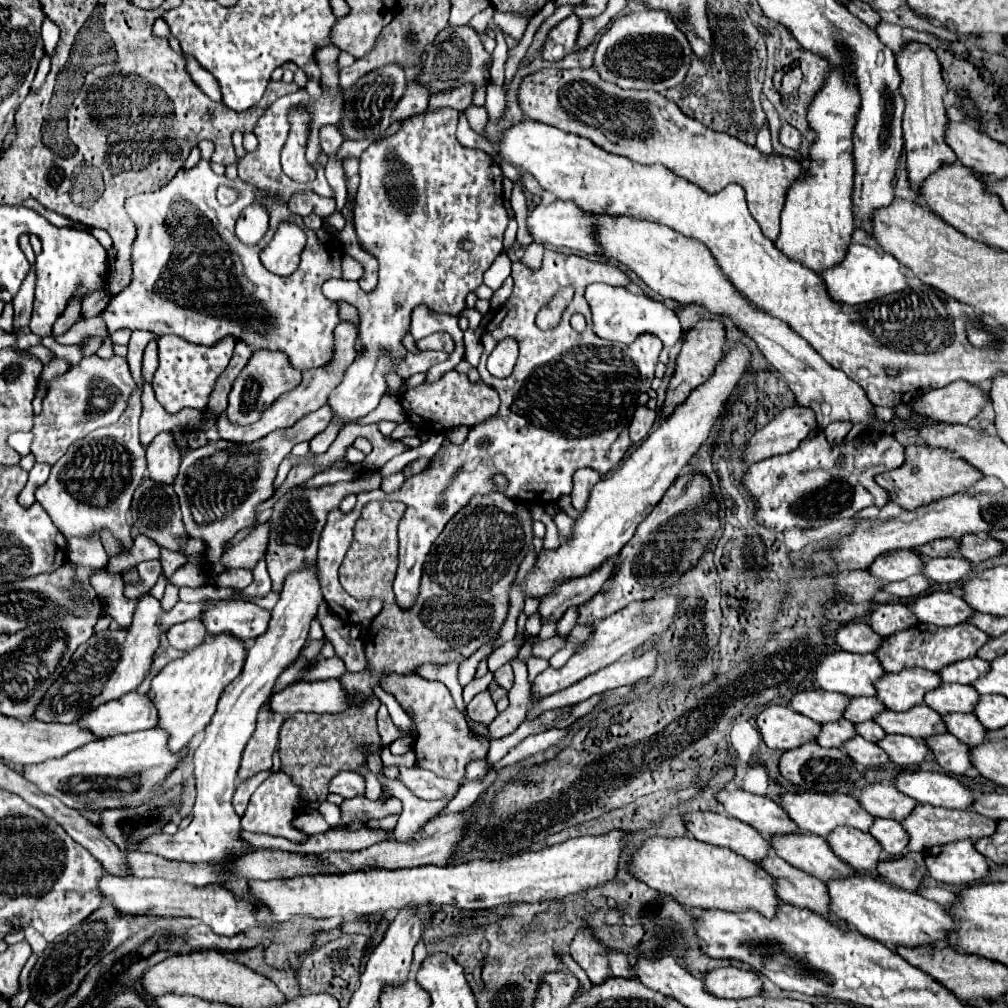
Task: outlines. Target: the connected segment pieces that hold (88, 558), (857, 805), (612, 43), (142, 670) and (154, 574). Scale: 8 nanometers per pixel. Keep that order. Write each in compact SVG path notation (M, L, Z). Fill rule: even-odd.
M97 536L89 540L81 538L67 538L69 552L67 558L79 566L89 566L89 568L105 568L109 556L105 554L103 544L97 540Z
M787 792L781 796L781 806L785 808L785 812L791 816L791 820L797 822L797 826L803 832L811 832L817 836L829 836L835 828L839 826L851 826L857 828L861 832L867 832L873 826L873 816L869 812L865 812L865 808L861 806L861 802L853 796L847 794L821 794L821 792Z
M667 10L629 12L613 20L603 32L593 68L607 82L617 84L623 90L653 90L665 94L669 88L683 84L691 68L691 44L679 30L679 22L669 16Z
M151 592L137 596L137 608L131 626L107 630L105 636L101 636L101 642L93 642L93 638L89 638L85 644L81 644L75 650L65 672L61 672L53 688L49 688L49 694L45 694L45 700L41 708L37 708L35 718L45 722L69 724L75 722L77 716L81 716L81 712L87 712L89 708L97 708L103 702L117 700L133 692L151 670L161 634L167 632L169 626L177 622L199 618L201 610L203 604L191 604L191 602L177 602L171 610L163 610L161 600L153 598Z
M145 560L145 562L139 562L139 576L141 580L145 582L145 586L149 584L155 584L159 574L161 574L161 562L159 560Z

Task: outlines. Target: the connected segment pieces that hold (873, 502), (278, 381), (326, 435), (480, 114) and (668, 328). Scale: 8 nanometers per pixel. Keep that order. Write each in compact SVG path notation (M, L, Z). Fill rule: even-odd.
M817 428L813 436L809 434L793 452L751 464L743 484L759 504L757 518L761 524L777 530L819 528L833 520L853 518L853 514L867 506L883 508L891 498L889 492L875 482L875 476L901 468L903 462L905 448L893 436L883 436L873 444L853 440L849 444L829 446L823 430ZM841 454L845 456L843 466L837 464Z
M255 350L245 368L239 372L239 376L233 382L233 388L229 392L229 406L227 416L235 424L253 424L253 420L259 420L261 412L273 404L281 394L293 390L301 382L301 370L297 370L285 352L269 352L269 350Z
M331 420L331 424L325 428L325 432L317 434L317 436L309 442L309 444L311 444L311 452L315 452L315 454L325 452L325 450L333 444L333 440L337 438L339 430L341 430L341 424L337 424L337 420Z
M469 106L463 110L463 114L467 116L471 128L481 134L485 128L485 122L487 122L487 110L483 106Z
M589 284L585 288L585 298L593 312L595 334L605 340L631 344L637 336L647 332L661 338L661 342L667 348L673 348L679 340L683 340L683 326L679 316L675 314L675 310L671 310L659 300L653 300L645 294L633 294L627 288L617 288L609 284Z

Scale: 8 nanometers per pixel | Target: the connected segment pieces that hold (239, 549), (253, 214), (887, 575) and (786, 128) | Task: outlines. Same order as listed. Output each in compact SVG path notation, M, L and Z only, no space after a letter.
M269 520L263 522L259 528L255 526L255 530L237 546L231 546L229 550L223 552L221 562L225 568L249 568L253 570L257 566L257 562L265 556L267 544L269 544L269 530L271 524Z
M255 200L255 202L253 202L251 206L247 206L247 208L241 212L241 216L237 218L235 234L237 234L237 238L239 238L243 244L253 246L253 244L257 244L257 242L265 236L267 228L269 228L269 214L267 214L265 206Z
M897 550L877 556L877 560L869 566L869 572L885 582L895 582L895 580L905 580L907 576L913 574L921 574L923 568L925 568L925 558L919 552Z
M783 124L781 134L779 134L779 140L781 140L783 146L799 150L799 146L801 146L801 132L797 128L793 128L791 124Z

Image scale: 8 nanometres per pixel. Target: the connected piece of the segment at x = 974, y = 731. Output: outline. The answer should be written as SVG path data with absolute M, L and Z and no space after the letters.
M945 714L943 716L947 730L957 736L967 746L979 746L985 740L985 726L977 720L975 714Z

